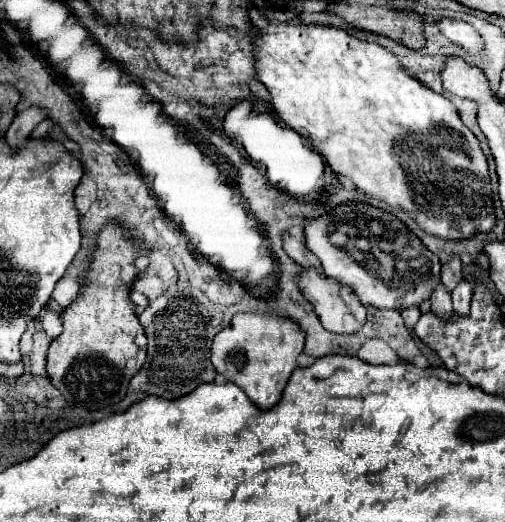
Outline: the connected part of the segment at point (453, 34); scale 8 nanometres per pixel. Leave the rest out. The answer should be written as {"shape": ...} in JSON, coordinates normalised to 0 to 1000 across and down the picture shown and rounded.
{"shape":[[[875,34],[875,38],[863,38],[863,50],[887,77],[915,88],[923,100],[950,103],[958,96],[958,73],[935,54],[935,46],[915,38]]]}

